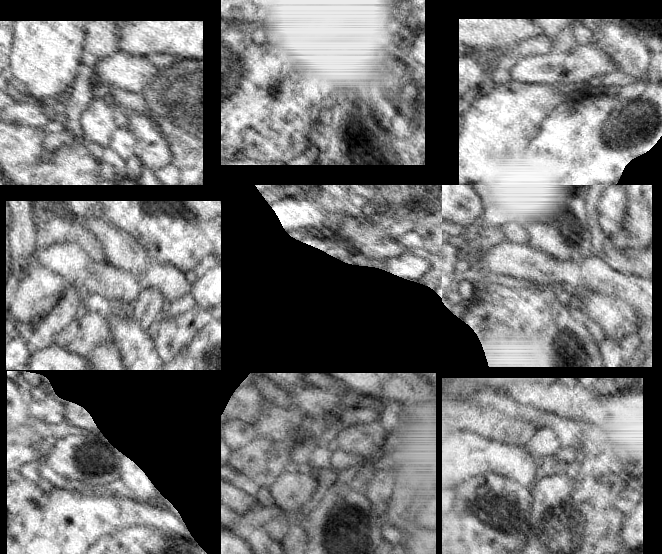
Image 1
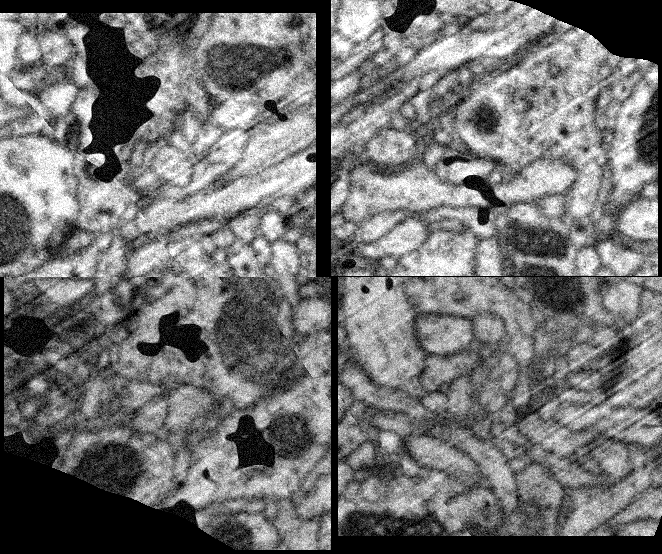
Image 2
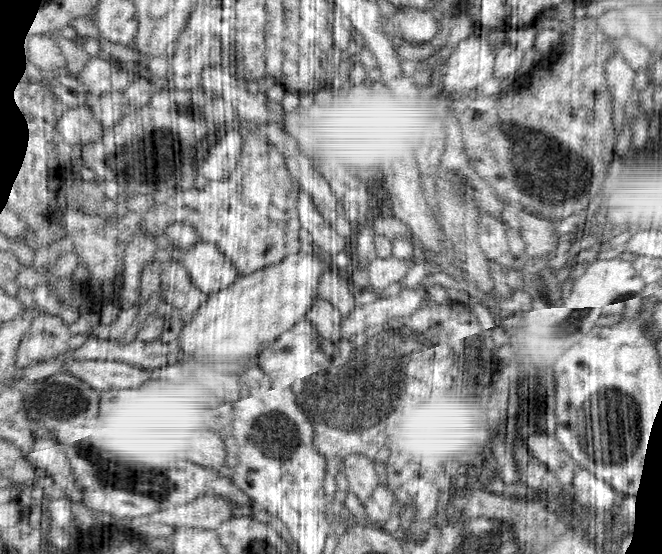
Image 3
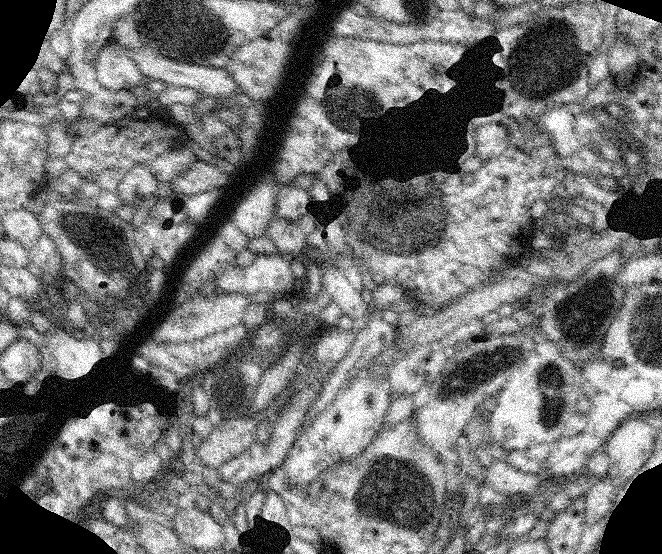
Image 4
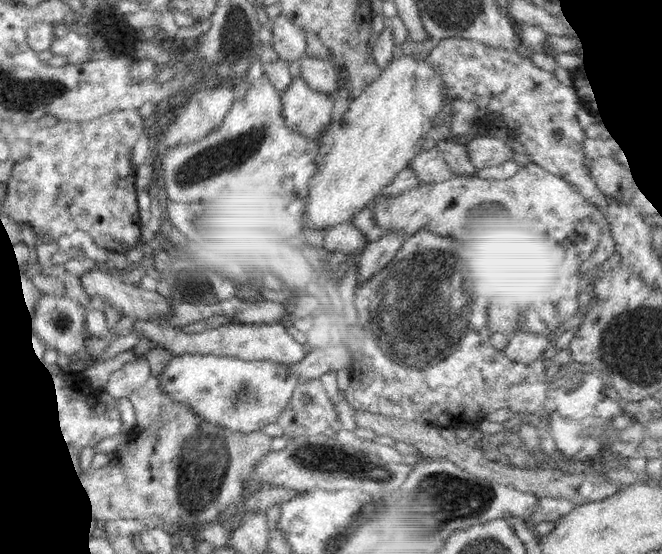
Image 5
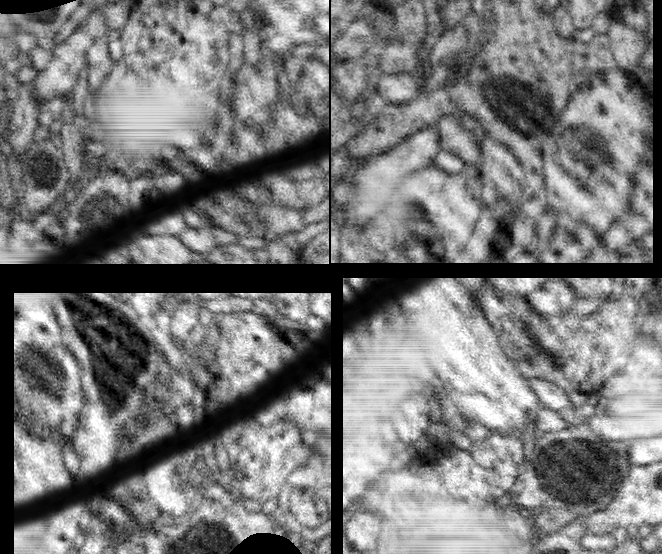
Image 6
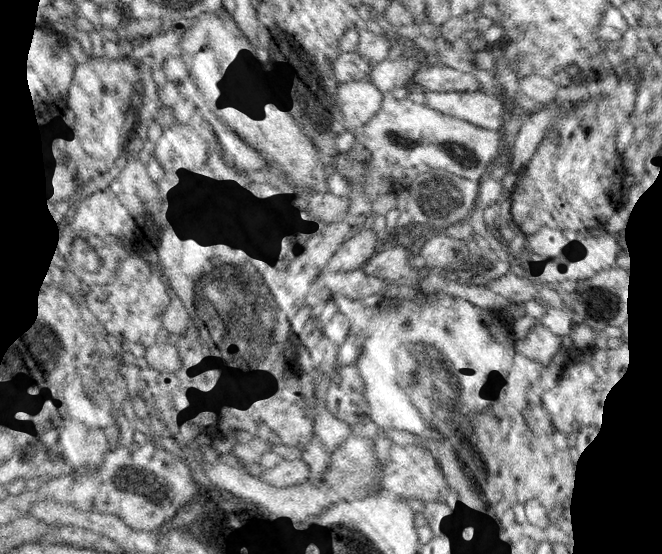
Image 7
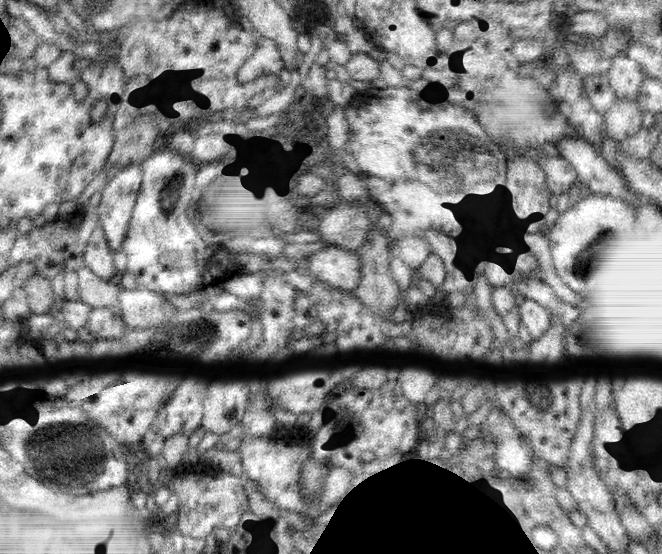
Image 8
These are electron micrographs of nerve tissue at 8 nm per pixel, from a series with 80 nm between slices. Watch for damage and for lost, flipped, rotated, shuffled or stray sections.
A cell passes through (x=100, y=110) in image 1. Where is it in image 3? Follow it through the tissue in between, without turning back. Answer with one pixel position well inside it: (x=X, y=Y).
(x=381, y=272)

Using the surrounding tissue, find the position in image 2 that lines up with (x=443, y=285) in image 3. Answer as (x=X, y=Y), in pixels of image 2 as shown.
(x=230, y=227)

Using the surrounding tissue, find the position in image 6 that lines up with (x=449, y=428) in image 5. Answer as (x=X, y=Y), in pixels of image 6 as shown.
(x=199, y=395)

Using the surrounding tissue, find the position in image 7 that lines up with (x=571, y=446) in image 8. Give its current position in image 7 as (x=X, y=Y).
(x=70, y=498)

